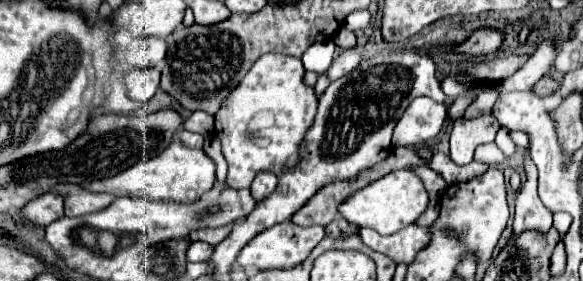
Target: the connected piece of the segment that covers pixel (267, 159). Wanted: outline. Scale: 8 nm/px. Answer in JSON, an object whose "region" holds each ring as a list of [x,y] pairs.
{"region":[[[277,52],[263,54],[245,78],[231,90],[231,94],[223,100],[221,108],[215,114],[215,138],[221,142],[221,152],[227,160],[229,188],[249,188],[257,172],[273,172],[275,176],[289,172],[301,160],[301,144],[305,140],[307,130],[311,128],[317,114],[317,94],[315,88],[305,82],[303,62],[295,56],[285,56]]]}

